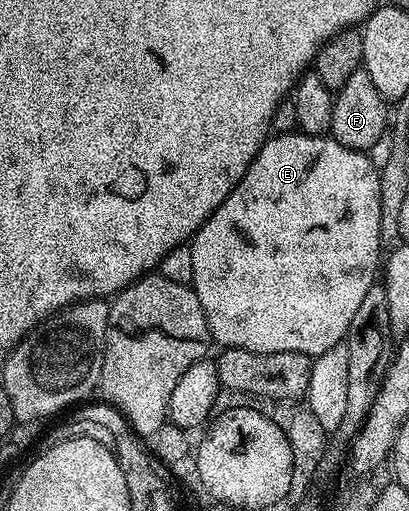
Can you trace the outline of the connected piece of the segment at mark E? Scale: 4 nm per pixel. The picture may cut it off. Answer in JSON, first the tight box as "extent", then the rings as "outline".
{"extent":[190,130,382,357],"outline":[[[293,130],[273,135],[264,141],[256,157],[250,162],[246,174],[237,180],[234,187],[228,189],[228,197],[210,214],[210,218],[196,232],[190,241],[192,254],[191,287],[202,302],[206,322],[212,331],[213,341],[221,349],[241,348],[258,354],[278,354],[279,352],[297,352],[310,357],[326,354],[334,346],[345,343],[350,322],[366,290],[377,283],[378,273],[382,268],[382,255],[379,248],[379,178],[380,170],[372,165],[367,151],[359,152],[342,146],[331,135],[311,136],[301,130]]]}

